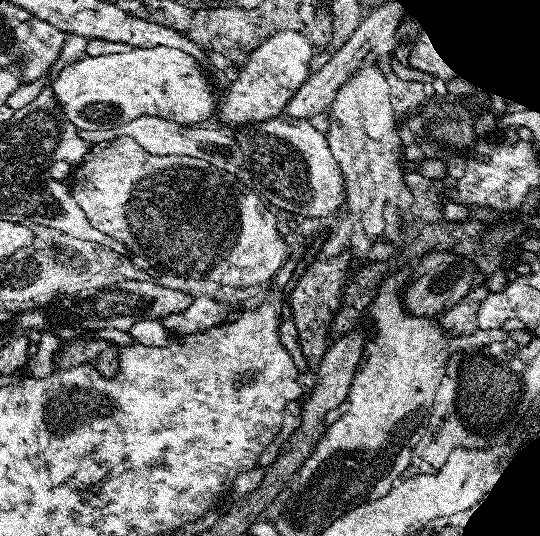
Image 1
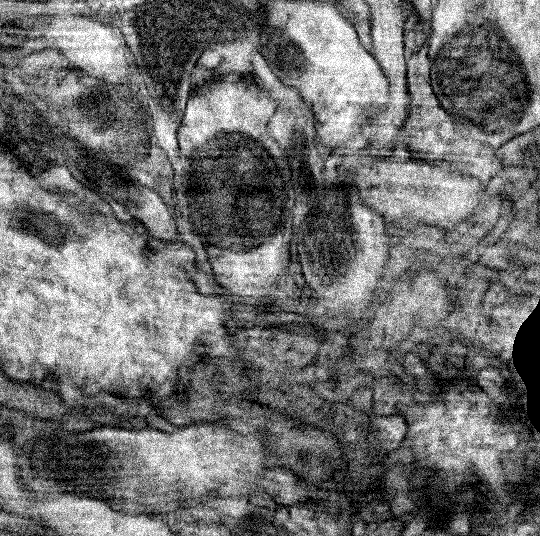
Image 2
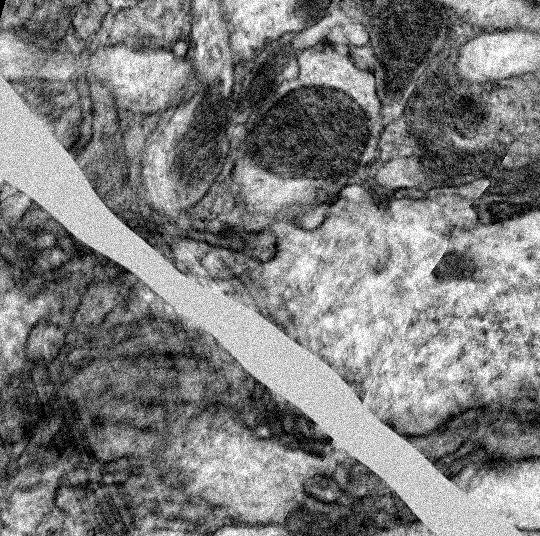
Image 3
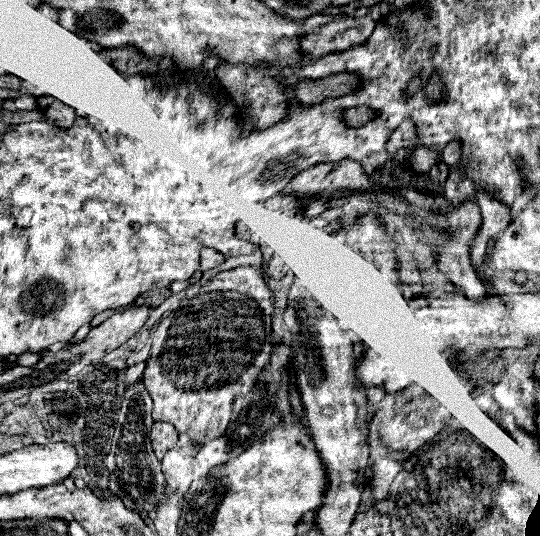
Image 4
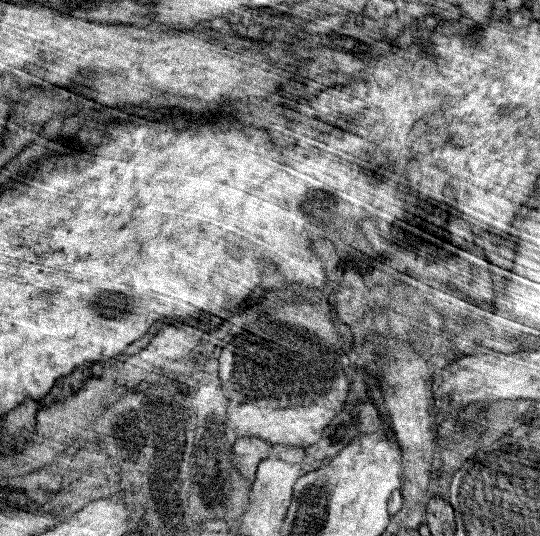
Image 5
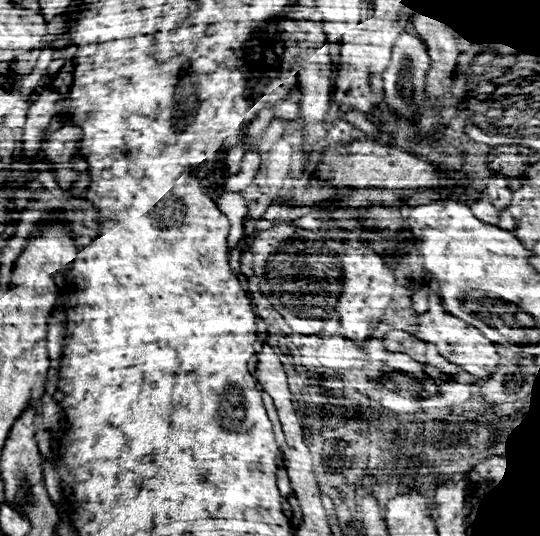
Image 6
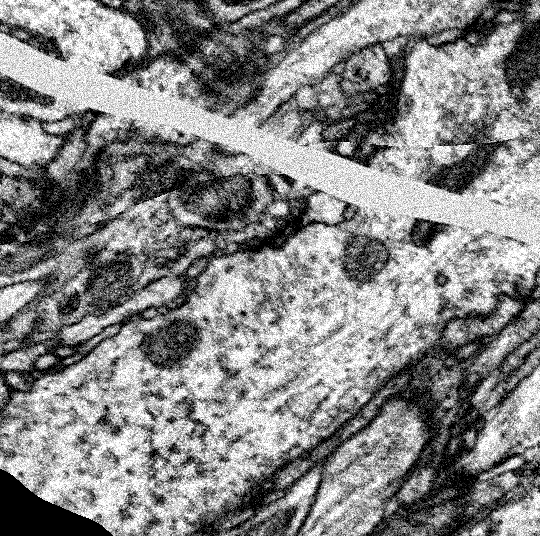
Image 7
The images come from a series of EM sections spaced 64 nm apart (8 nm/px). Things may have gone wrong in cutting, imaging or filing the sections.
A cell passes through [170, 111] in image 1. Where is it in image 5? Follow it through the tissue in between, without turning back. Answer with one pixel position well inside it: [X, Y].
[348, 501]

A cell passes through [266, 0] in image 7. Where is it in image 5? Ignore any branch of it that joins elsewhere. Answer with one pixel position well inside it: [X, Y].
[497, 412]

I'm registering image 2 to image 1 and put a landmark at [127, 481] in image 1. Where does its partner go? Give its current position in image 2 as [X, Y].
[13, 291]

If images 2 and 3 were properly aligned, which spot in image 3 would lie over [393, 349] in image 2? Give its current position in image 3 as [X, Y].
[77, 251]

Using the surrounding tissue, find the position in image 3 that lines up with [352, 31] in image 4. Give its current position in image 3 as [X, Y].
[125, 450]

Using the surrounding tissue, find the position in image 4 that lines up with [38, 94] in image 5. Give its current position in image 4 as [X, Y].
[5, 80]

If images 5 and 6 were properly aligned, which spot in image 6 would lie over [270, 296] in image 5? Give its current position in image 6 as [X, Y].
[237, 268]

